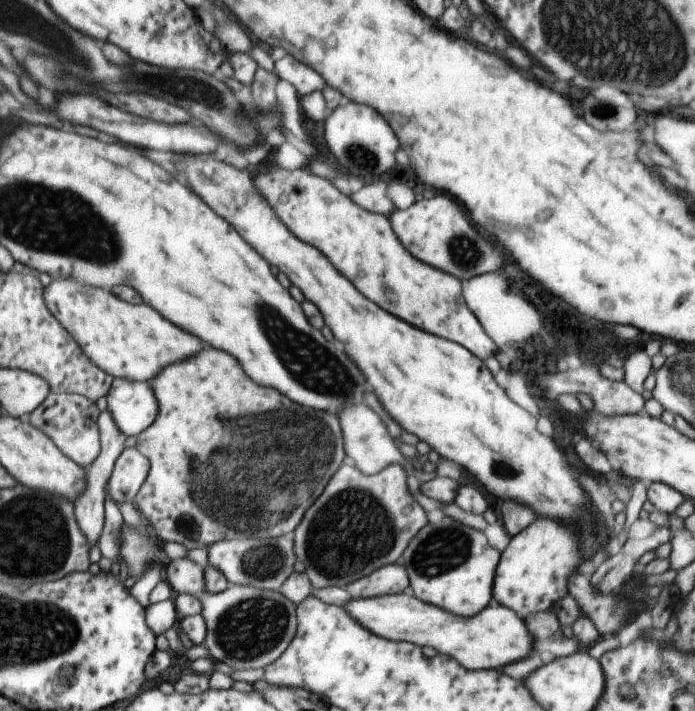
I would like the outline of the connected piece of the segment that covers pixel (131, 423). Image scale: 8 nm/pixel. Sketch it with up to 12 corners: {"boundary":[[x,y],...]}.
{"boundary":[[117,378],[108,398],[122,432],[137,437],[158,420],[151,382]]}

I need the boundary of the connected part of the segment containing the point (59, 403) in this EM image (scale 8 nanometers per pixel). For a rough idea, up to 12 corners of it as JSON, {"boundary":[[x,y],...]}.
{"boundary":[[52,393],[29,421],[87,469],[102,454],[98,404]]}

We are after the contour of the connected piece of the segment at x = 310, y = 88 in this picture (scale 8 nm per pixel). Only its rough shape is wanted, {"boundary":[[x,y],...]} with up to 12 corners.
{"boundary":[[292,56],[278,60],[280,79],[294,84],[299,98],[326,88],[310,66]]}

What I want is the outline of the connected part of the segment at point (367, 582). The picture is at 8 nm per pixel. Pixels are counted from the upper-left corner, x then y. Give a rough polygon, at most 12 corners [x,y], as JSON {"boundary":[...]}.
{"boundary":[[387,564],[346,586],[353,598],[404,592],[410,574]]}

